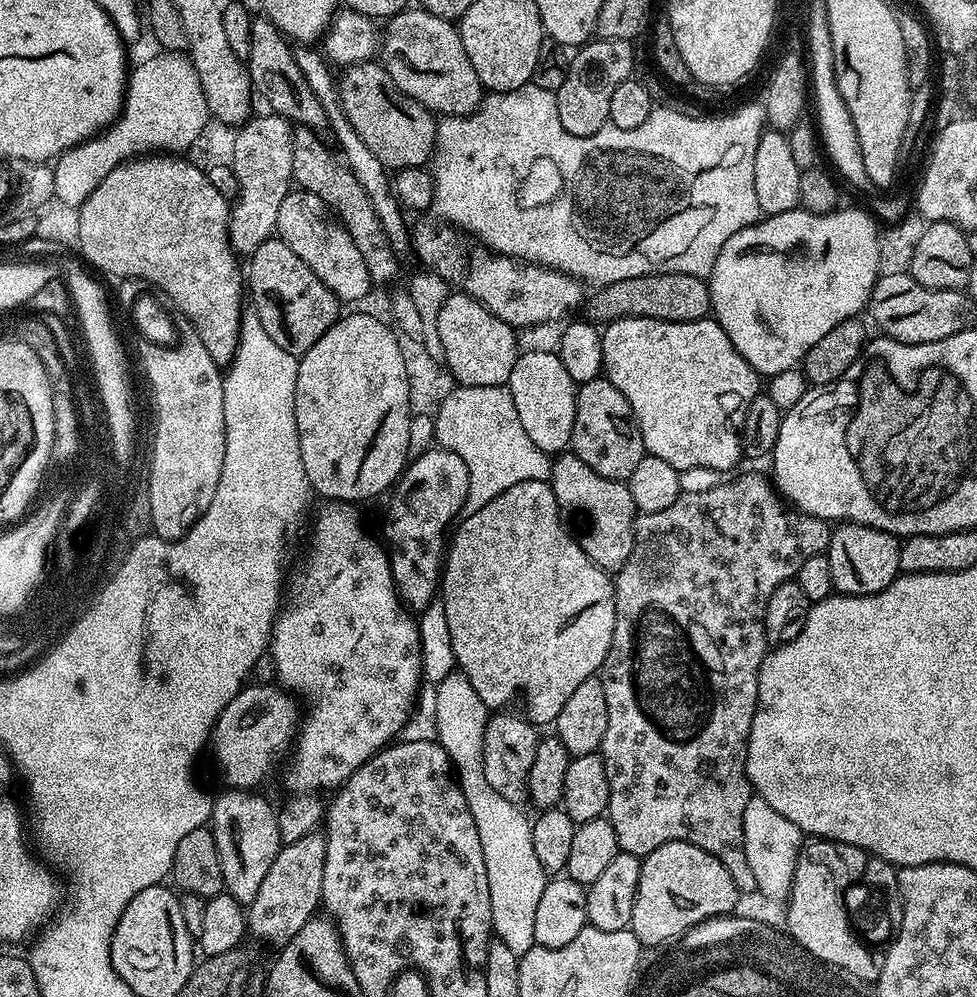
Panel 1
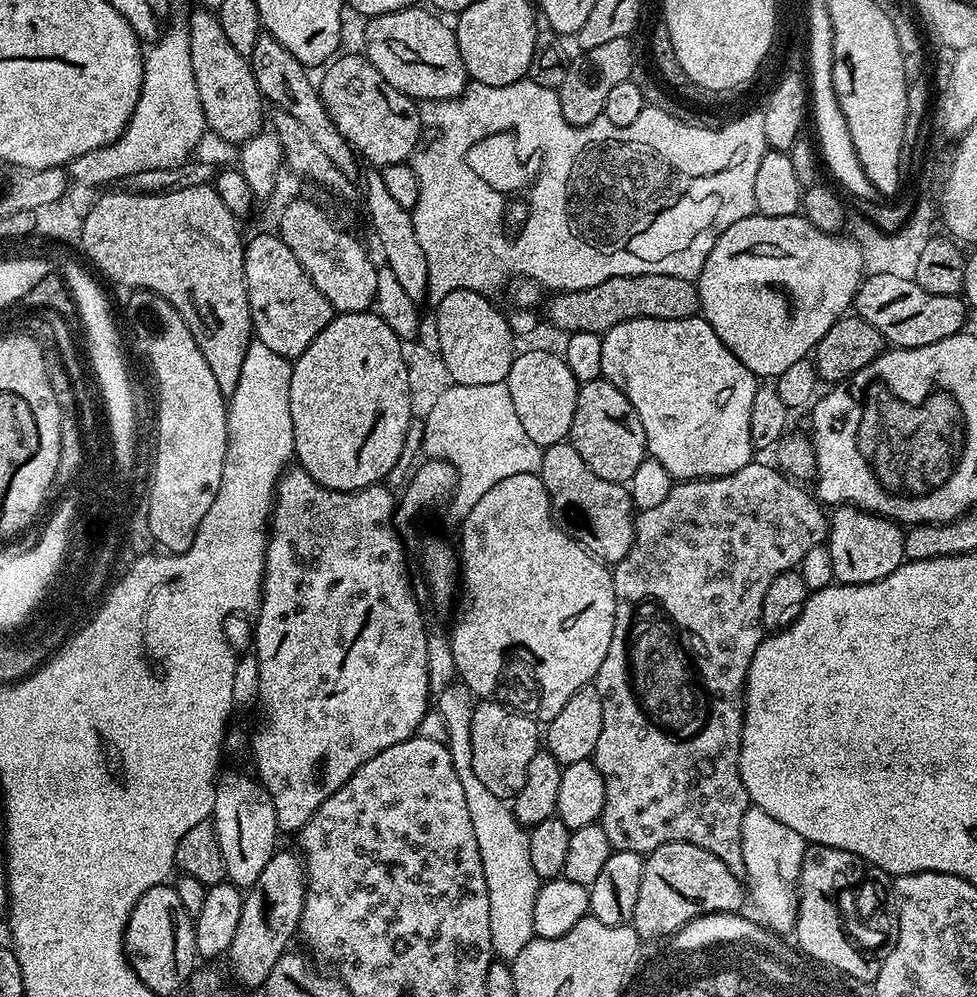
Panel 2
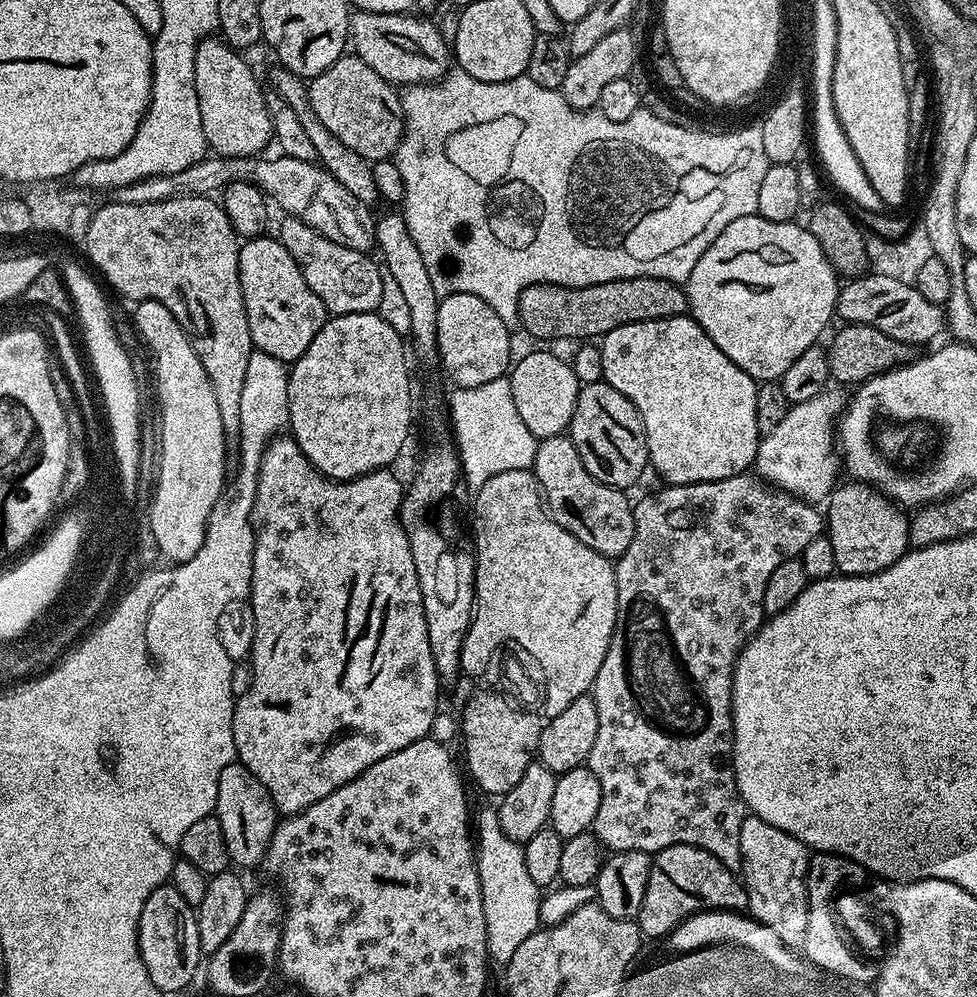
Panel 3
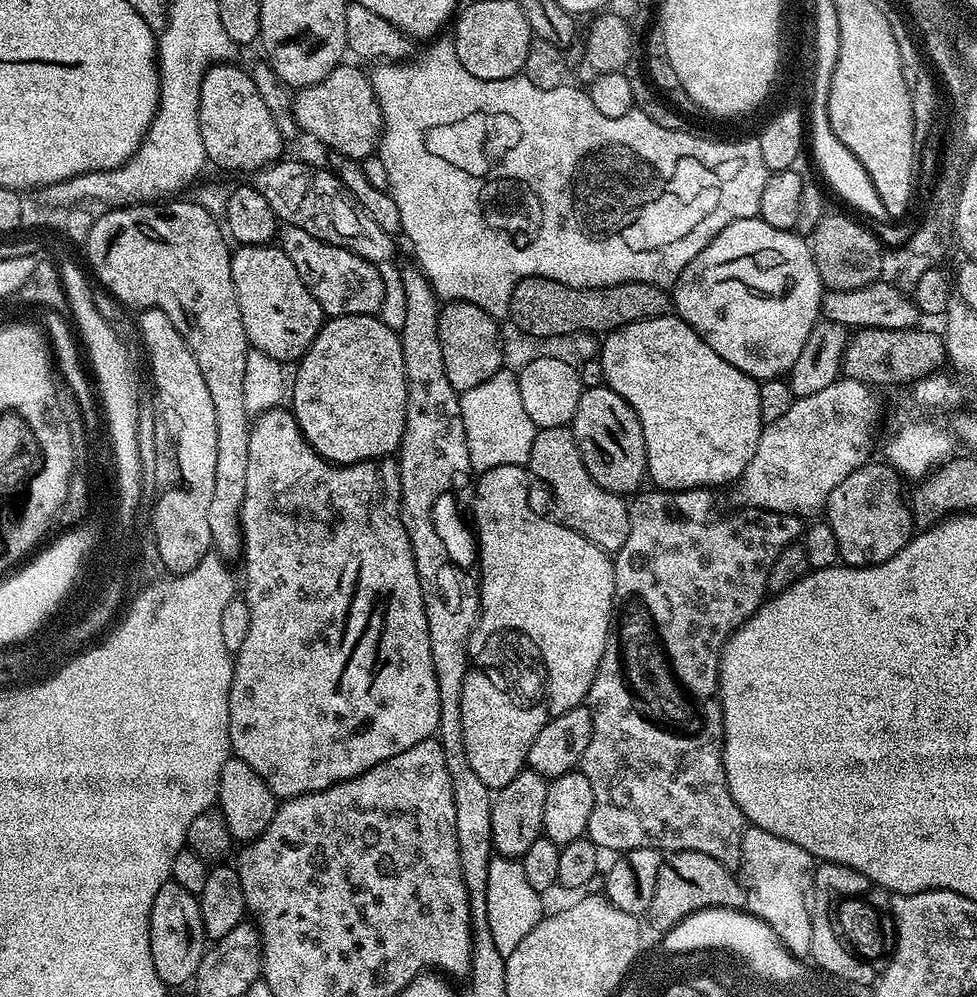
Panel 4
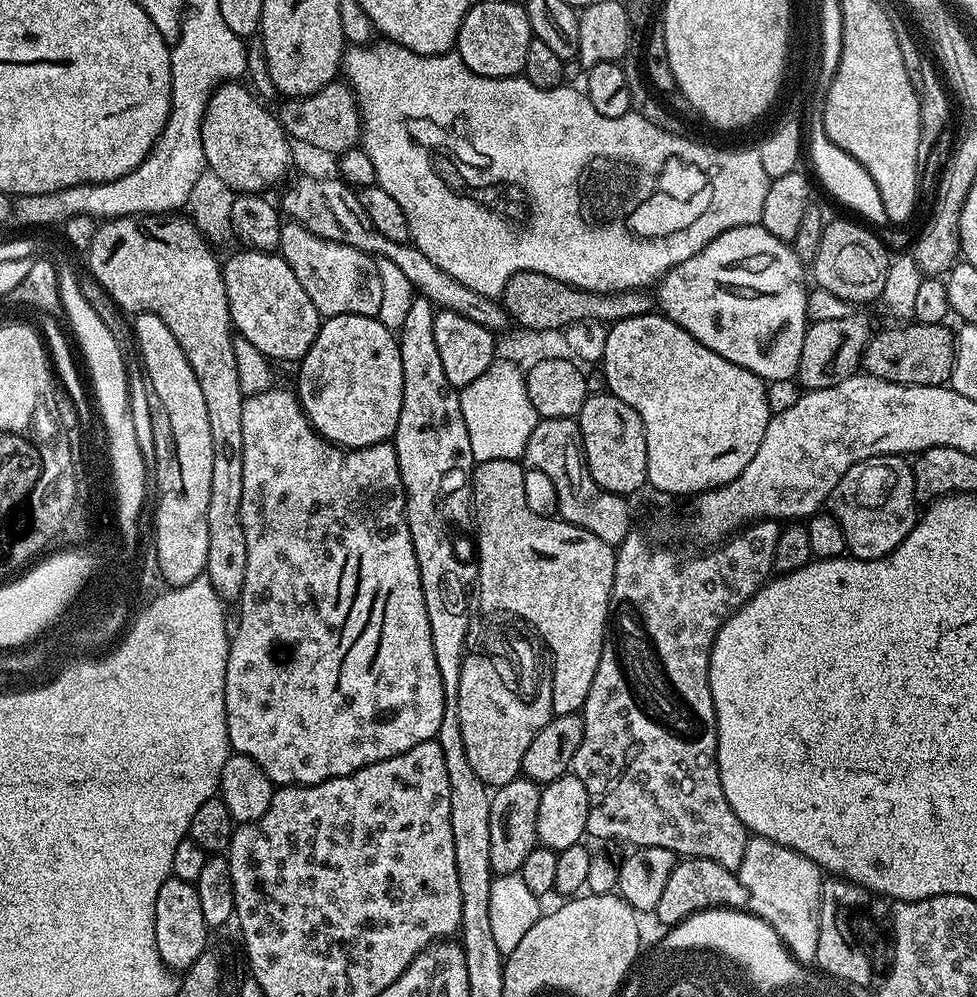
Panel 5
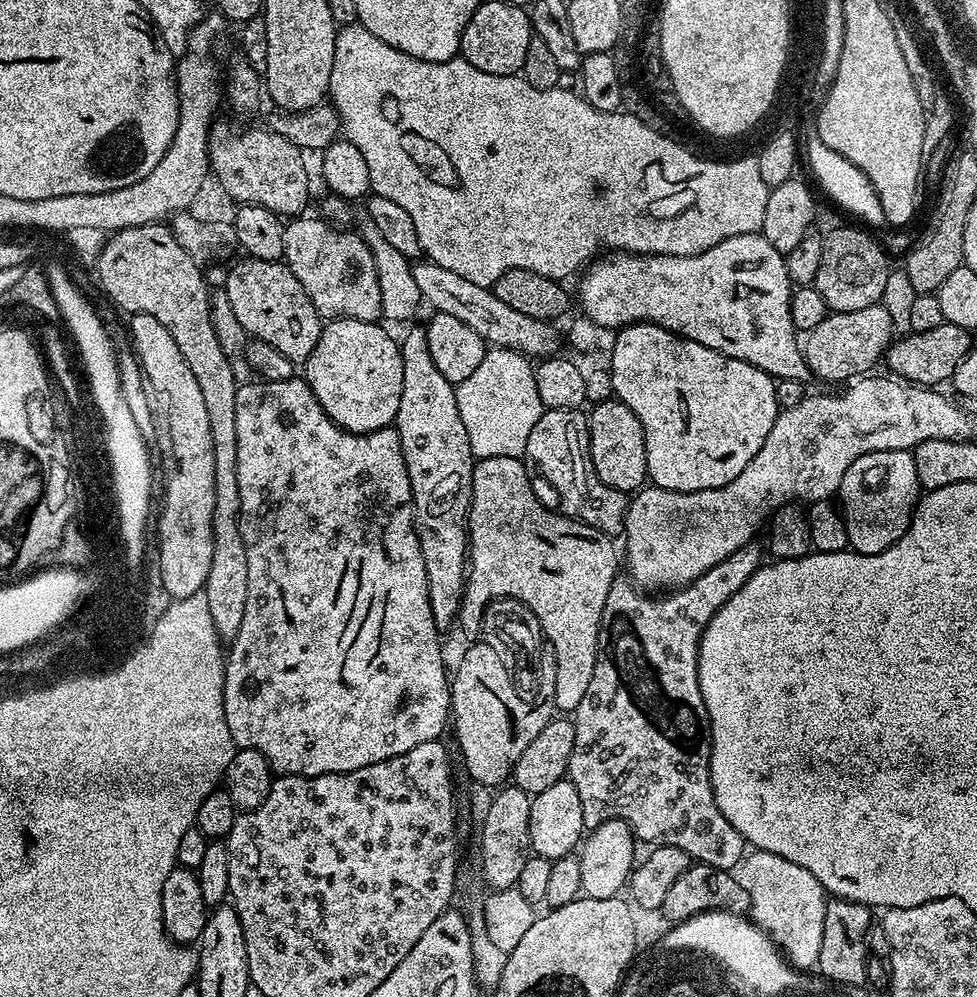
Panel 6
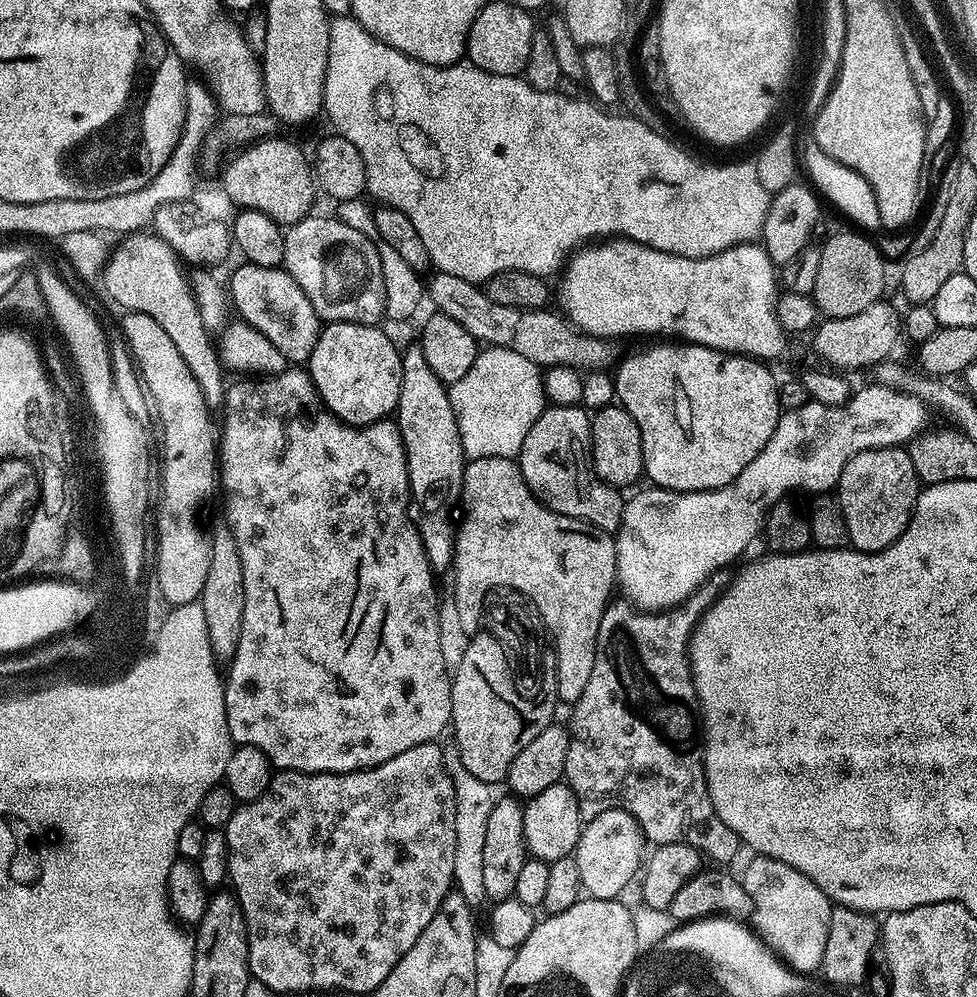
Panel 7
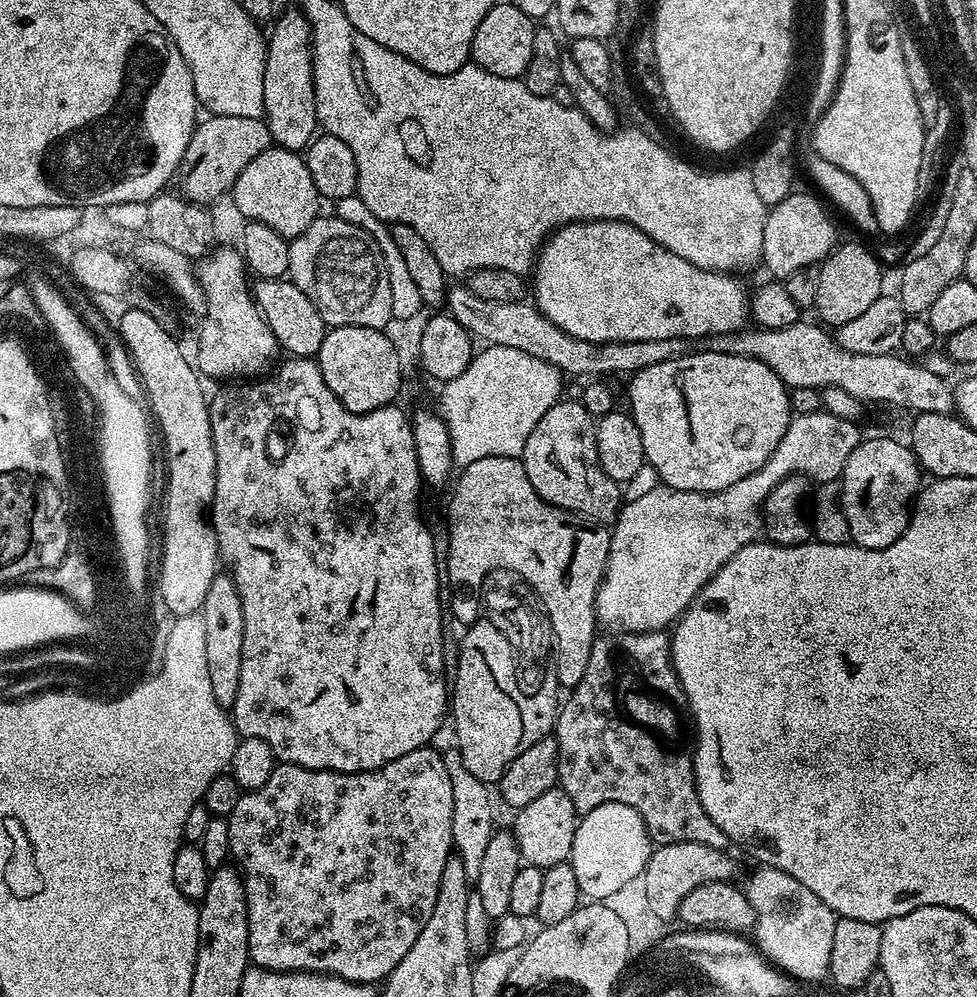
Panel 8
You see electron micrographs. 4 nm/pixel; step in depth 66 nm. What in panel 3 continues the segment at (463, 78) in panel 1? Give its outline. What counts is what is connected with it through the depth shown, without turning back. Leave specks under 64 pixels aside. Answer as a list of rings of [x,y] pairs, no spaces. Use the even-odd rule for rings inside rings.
[[[353,11],[349,15],[349,41],[353,53],[394,86],[439,82],[450,71],[449,41],[447,44],[424,16]]]

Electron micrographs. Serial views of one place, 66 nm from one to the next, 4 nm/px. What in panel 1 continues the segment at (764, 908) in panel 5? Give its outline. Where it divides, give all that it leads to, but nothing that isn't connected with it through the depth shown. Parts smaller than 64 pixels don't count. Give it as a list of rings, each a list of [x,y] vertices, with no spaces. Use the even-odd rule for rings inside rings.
[[[753,794],[746,802],[746,814],[742,814],[742,834],[746,846],[746,862],[750,862],[750,871],[754,874],[756,889],[759,895],[768,900],[785,901],[792,889],[796,855],[800,852],[802,833],[790,818],[782,818],[770,802]]]

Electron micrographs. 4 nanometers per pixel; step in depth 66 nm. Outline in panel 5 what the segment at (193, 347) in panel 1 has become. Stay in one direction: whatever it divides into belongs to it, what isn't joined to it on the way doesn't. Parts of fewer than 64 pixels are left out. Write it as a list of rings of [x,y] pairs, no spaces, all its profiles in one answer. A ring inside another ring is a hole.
[[[137,312],[134,316],[134,344],[140,347],[138,360],[145,366],[146,375],[152,372],[152,381],[160,388],[162,406],[166,417],[166,428],[172,431],[172,444],[176,447],[176,464],[180,467],[180,489],[164,496],[160,505],[154,508],[156,536],[156,564],[160,567],[160,576],[165,585],[180,588],[201,579],[206,572],[206,558],[210,550],[210,534],[206,530],[206,509],[210,506],[210,477],[214,463],[214,445],[210,439],[210,422],[206,415],[206,401],[202,389],[198,387],[198,378],[194,378],[194,370],[190,370],[190,362],[186,362],[186,354],[182,354],[182,346],[178,346],[178,338],[170,334],[170,326],[158,318],[158,314]]]

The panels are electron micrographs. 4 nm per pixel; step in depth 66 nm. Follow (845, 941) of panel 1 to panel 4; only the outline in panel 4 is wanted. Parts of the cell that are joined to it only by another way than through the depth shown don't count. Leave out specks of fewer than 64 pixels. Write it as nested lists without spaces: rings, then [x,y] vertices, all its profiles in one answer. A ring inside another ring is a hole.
[[[820,862],[812,873],[812,890],[814,907],[812,908],[812,950],[810,960],[815,967],[832,968],[832,972],[840,972],[840,976],[852,976],[852,980],[868,980],[868,976],[877,979],[878,972],[869,961],[860,959],[851,951],[842,939],[834,919],[834,905],[841,898],[855,898],[869,891],[870,881],[862,870],[854,870],[854,866],[842,866],[838,862]]]

